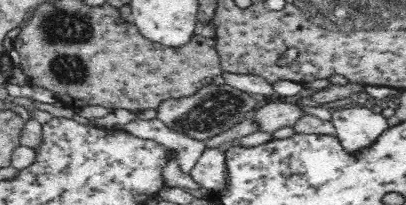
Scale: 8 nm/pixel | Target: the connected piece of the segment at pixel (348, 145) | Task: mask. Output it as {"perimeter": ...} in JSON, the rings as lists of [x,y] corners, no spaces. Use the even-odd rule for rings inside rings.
{"perimeter":[[[342,107],[331,114],[335,136],[342,142],[344,149],[351,154],[364,150],[389,128],[386,117],[362,107],[356,109]]]}

